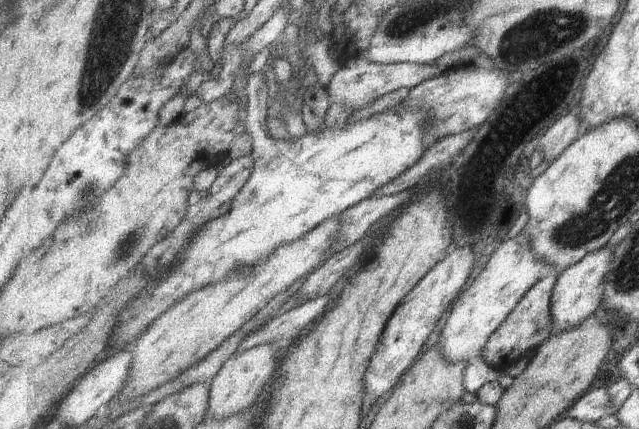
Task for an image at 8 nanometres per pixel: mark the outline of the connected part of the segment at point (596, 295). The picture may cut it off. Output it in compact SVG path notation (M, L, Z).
M611 248L597 250L561 273L552 295L552 326L559 331L555 331L552 335L575 329L588 317L601 310L606 277L612 264L612 257Z

